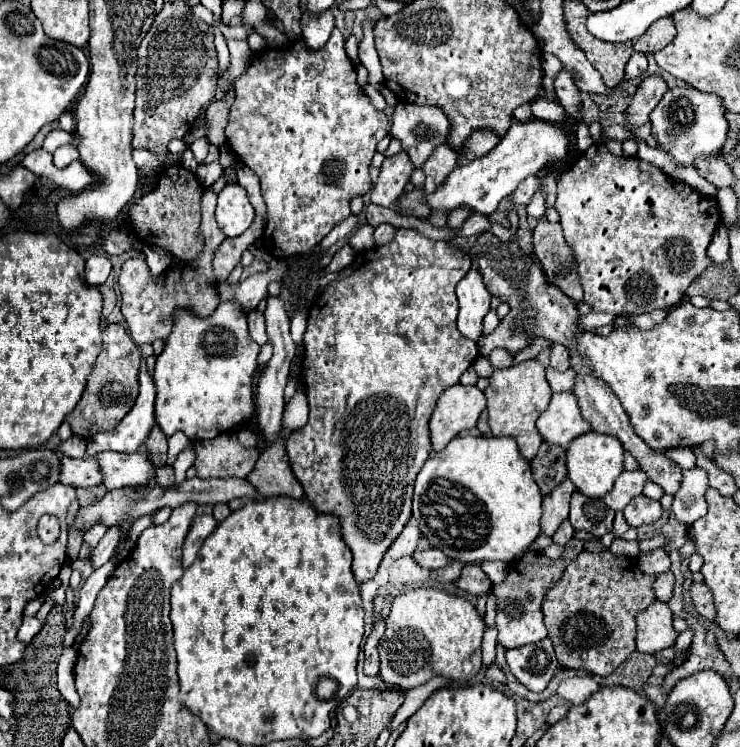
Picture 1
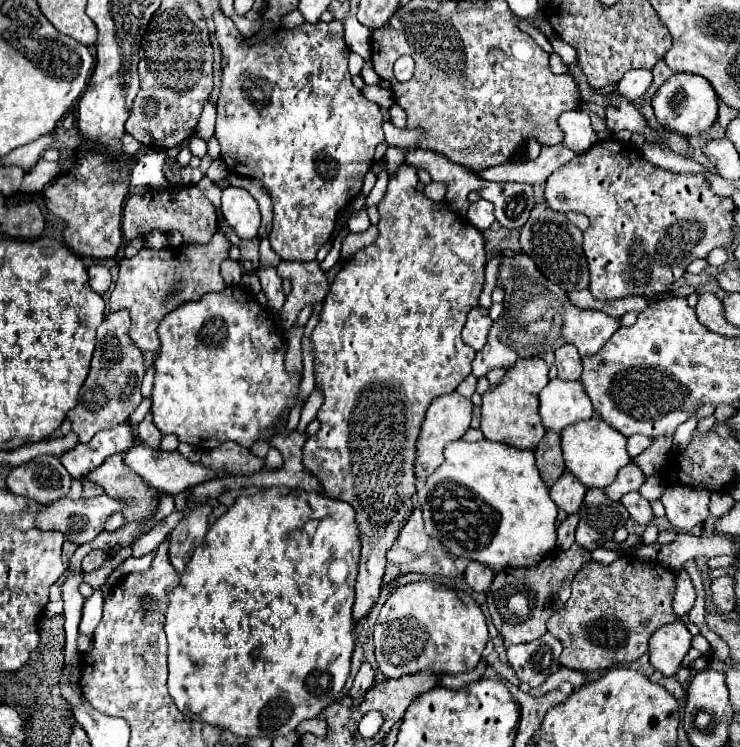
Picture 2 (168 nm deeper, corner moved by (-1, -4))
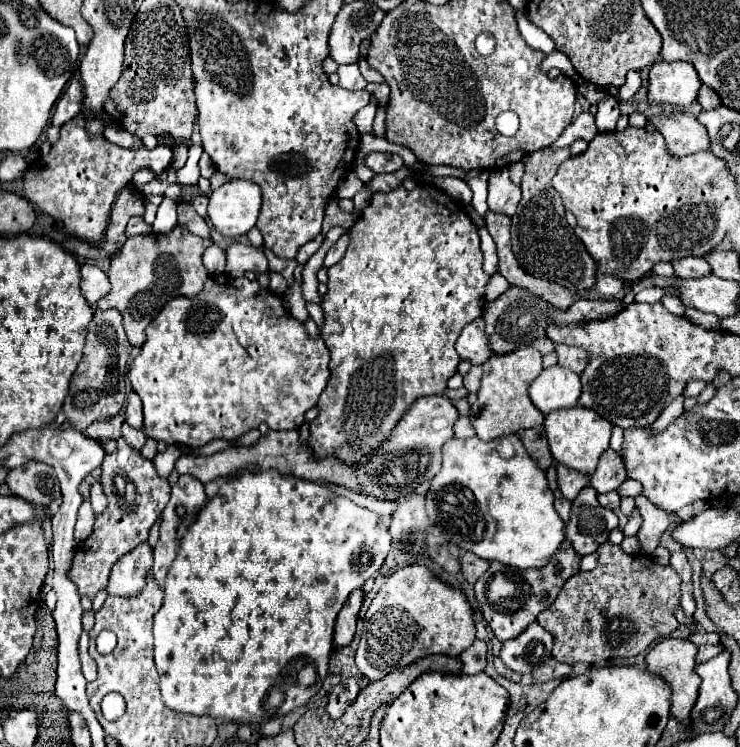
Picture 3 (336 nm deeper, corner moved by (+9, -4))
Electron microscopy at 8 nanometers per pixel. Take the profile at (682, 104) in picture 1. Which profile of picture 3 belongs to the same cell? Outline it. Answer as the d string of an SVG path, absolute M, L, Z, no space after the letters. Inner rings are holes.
M655 62L649 72L649 100L685 106L697 98L701 80L689 62Z

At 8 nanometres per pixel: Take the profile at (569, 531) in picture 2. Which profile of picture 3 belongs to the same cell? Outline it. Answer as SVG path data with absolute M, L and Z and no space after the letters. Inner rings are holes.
M557 490L555 492L555 508L559 512L559 516L563 518L563 522L569 522L569 510L571 510L571 502Z

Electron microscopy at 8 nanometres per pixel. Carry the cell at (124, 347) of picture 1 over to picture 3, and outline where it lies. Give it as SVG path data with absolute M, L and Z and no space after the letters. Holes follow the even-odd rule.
M97 308L87 328L87 346L83 350L83 358L71 378L69 394L65 396L65 404L63 404L63 412L67 414L67 420L73 430L85 430L89 422L95 422L101 416L111 418L119 414L127 396L125 372L127 372L127 362L131 358L131 350L133 346L125 336L121 314L117 310Z

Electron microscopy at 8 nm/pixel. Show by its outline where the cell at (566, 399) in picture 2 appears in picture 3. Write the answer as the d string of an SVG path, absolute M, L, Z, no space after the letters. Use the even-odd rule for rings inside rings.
M559 364L543 368L541 374L529 386L529 396L543 414L575 406L579 394L581 394L579 374Z

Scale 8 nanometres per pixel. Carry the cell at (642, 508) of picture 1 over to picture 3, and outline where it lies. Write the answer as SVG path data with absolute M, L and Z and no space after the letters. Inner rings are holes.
M607 492L607 494L597 494L599 498L599 504L609 508L609 510L615 510L619 508L619 502L621 502L621 496L617 492Z

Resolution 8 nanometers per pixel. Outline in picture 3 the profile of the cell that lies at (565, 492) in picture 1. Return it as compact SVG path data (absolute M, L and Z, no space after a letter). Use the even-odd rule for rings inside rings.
M557 464L557 484L567 500L575 500L577 494L589 484L589 476Z

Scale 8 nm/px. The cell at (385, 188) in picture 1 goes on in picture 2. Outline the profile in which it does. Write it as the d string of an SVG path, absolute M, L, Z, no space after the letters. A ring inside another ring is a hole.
M405 162L389 176L387 192L377 204L381 214L379 238L339 270L323 300L319 324L311 332L315 386L323 394L323 406L317 412L321 428L303 446L303 466L321 482L323 494L349 502L355 510L361 540L355 620L367 616L377 602L385 556L413 512L415 446L425 412L433 398L453 392L471 374L471 360L475 358L475 350L461 342L461 328L467 312L479 304L487 262L483 236L465 218L447 210L445 204L433 204L423 192L417 192L417 184L417 168Z

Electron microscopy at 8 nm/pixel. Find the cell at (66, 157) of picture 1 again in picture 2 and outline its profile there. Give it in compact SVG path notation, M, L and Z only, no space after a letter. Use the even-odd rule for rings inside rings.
M41 158L41 162L37 162L37 166L29 174L25 174L21 182L21 192L41 192L43 186L59 174L59 164L61 162L47 162Z

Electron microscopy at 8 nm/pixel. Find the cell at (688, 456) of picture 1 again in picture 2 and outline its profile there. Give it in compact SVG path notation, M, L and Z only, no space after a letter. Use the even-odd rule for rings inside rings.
M631 436L627 440L627 450L629 450L629 456L637 456L641 454L643 450L647 450L651 446L651 440L645 440L645 436Z

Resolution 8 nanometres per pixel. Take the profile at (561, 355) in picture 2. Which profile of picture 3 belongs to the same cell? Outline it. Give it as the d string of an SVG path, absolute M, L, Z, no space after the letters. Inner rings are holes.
M557 344L555 350L557 350L557 356L559 356L559 366L571 368L577 374L581 374L585 370L587 360L589 360L587 350L577 348L577 346L567 346L567 344Z

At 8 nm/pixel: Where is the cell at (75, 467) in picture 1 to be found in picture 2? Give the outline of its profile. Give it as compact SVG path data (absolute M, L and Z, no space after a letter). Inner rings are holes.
M113 454L111 458L107 458L103 466L87 474L87 482L103 486L105 494L113 498L125 498L131 502L131 506L123 514L125 522L147 520L157 510L157 500L155 500L157 490L149 488L137 474L133 474L123 464L123 454Z

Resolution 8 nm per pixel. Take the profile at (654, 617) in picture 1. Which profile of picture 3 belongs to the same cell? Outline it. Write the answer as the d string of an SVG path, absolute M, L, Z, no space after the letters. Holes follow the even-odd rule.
M663 638L659 640L651 652L647 654L645 662L647 662L647 670L651 670L653 674L659 674L661 678L665 678L673 690L673 696L671 696L671 716L685 724L685 726L691 726L691 708L693 708L693 700L697 698L697 688L701 684L701 678L697 676L695 672L695 656L697 656L697 646L689 640L677 640L677 638Z

